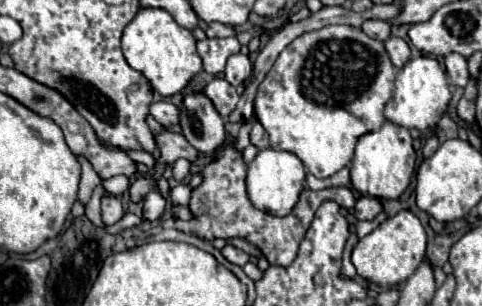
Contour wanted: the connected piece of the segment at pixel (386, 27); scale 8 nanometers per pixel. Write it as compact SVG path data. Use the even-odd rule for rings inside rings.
M366 20L362 24L362 32L368 34L370 38L376 38L376 40L388 40L390 38L390 24L384 22L384 20Z

